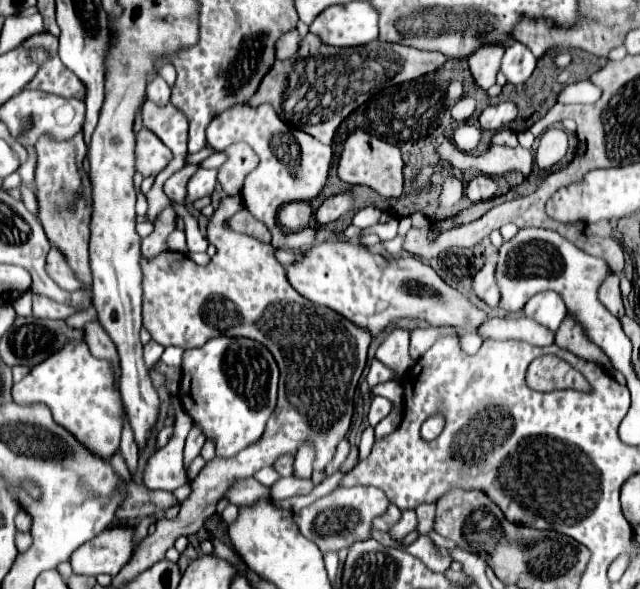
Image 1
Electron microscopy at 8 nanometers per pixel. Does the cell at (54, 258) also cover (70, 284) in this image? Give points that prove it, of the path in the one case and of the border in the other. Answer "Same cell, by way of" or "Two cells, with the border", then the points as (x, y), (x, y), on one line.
Same cell, by way of (64, 271)

